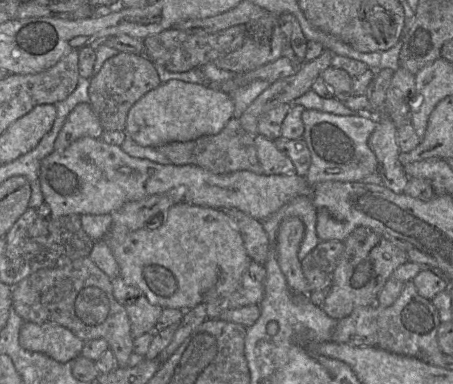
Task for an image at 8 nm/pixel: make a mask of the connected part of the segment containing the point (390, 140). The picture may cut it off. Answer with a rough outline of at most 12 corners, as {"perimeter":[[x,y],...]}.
{"perimeter":[[384,113],[370,135],[382,184],[404,193],[397,127]]}

